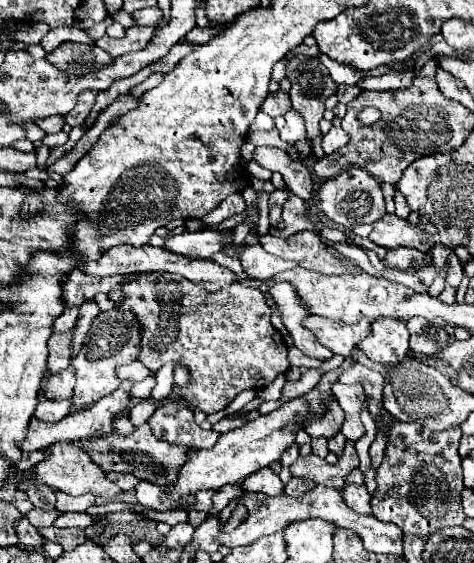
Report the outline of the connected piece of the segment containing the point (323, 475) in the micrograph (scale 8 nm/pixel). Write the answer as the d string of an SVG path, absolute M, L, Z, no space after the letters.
M345 444L345 450L335 466L327 464L315 454L309 454L309 456L299 456L299 460L291 466L291 474L305 476L329 488L341 488L345 486L347 474L357 466L359 466L359 456L355 450L355 444Z

